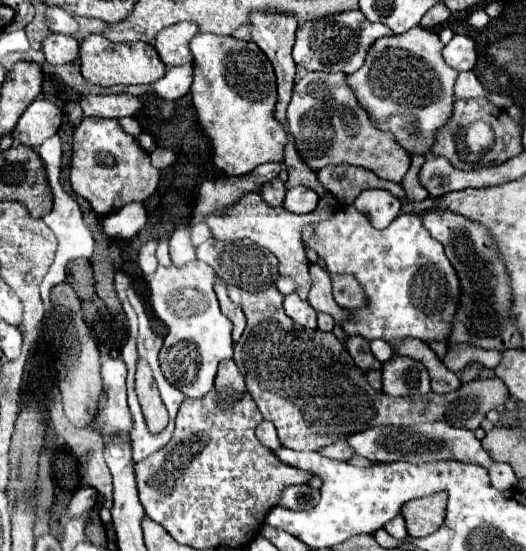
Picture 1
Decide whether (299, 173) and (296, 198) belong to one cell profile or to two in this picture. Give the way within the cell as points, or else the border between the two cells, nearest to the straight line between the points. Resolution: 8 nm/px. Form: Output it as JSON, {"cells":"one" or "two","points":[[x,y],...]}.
{"cells":"two","points":[[288,188],[296,187],[297,185],[304,185],[305,187],[309,187],[309,189],[315,191],[315,193],[318,193],[320,197]]}

